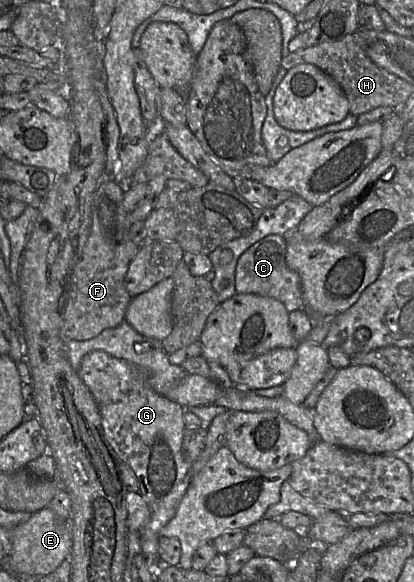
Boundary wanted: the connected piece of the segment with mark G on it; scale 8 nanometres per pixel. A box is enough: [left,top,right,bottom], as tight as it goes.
[78,350,192,565]

